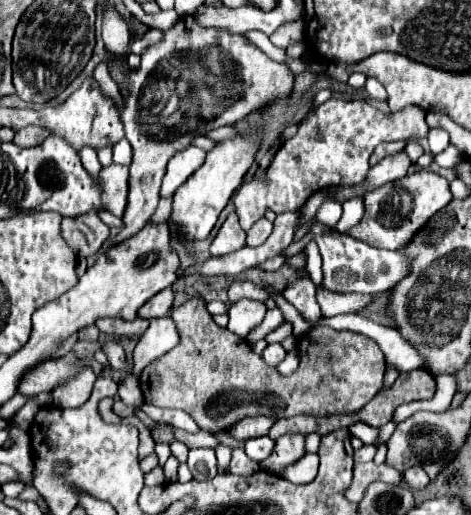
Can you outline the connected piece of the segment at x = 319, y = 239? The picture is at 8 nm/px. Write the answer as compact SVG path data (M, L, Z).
M317 222L309 234L297 242L292 242L283 252L284 257L292 257L300 252L306 242L315 240L319 246L319 252L323 256L323 286L329 290L337 290L337 292L361 292L361 294L379 294L379 292L387 292L391 290L397 282L401 282L411 266L409 266L409 258L403 252L389 252L389 250L379 250L379 248L371 248L365 242L353 240L345 234L335 234L329 228L325 228L321 222Z

